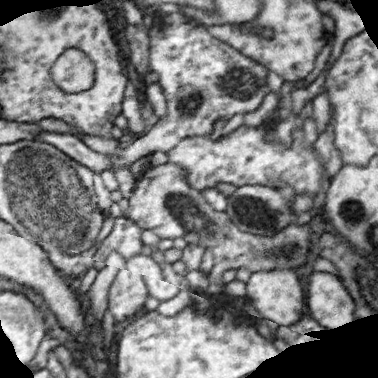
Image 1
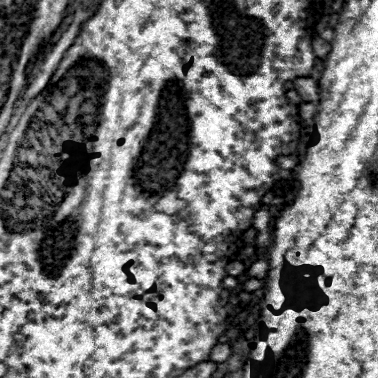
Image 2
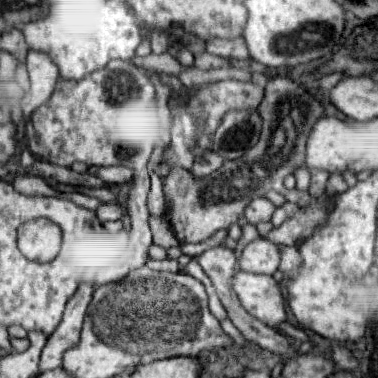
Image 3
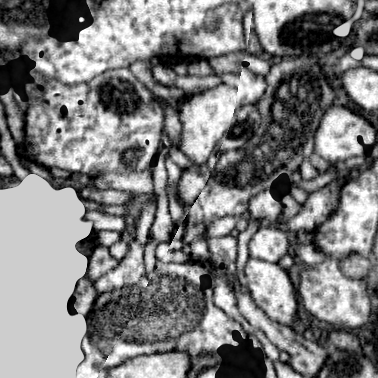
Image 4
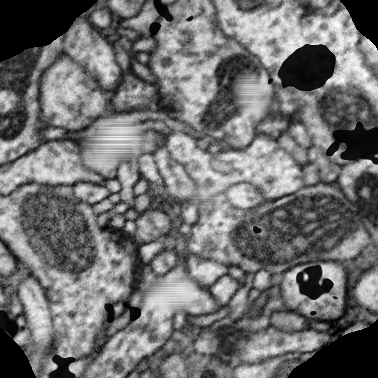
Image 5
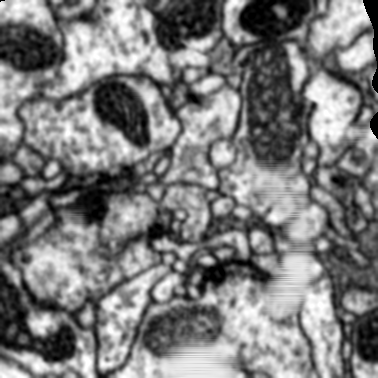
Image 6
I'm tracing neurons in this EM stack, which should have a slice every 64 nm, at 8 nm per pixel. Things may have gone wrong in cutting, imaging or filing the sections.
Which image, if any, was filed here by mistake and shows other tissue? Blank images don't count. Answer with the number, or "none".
2

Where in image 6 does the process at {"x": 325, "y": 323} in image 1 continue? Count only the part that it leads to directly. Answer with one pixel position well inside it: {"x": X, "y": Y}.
{"x": 365, "y": 52}

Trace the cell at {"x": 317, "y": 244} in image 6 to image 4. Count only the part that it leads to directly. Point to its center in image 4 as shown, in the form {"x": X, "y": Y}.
{"x": 322, "y": 204}

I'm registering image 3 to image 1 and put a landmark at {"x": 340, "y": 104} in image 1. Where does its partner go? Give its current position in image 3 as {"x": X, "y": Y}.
{"x": 178, "y": 9}

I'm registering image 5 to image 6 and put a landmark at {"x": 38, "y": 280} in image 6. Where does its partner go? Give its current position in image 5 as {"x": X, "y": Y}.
{"x": 46, "y": 79}

